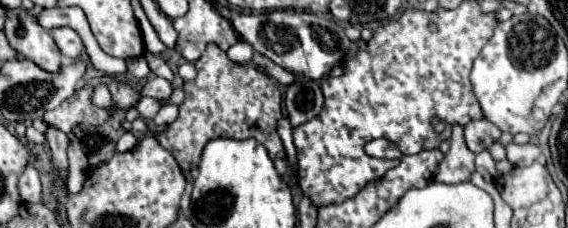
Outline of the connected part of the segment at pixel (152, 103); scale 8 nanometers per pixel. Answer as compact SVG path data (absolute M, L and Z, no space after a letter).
M141 98L137 104L137 110L139 110L141 118L145 118L145 120L153 120L155 114L159 112L159 108L161 108L161 102L155 98Z

